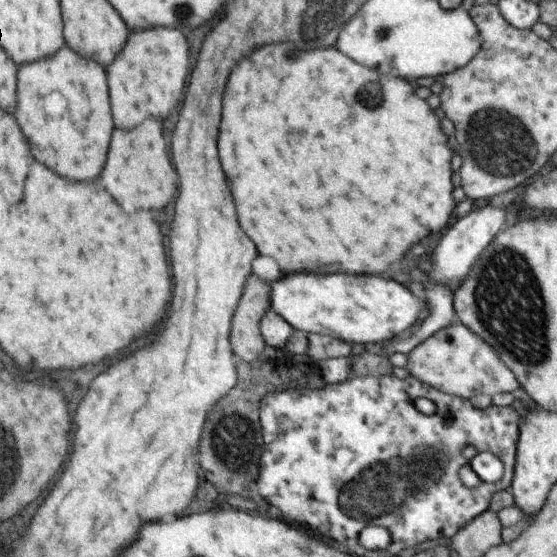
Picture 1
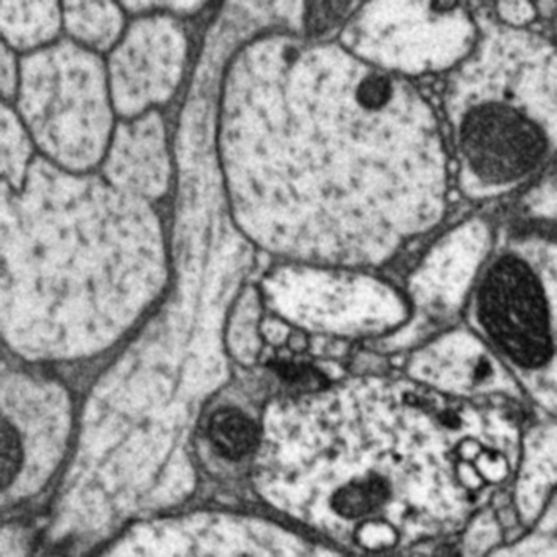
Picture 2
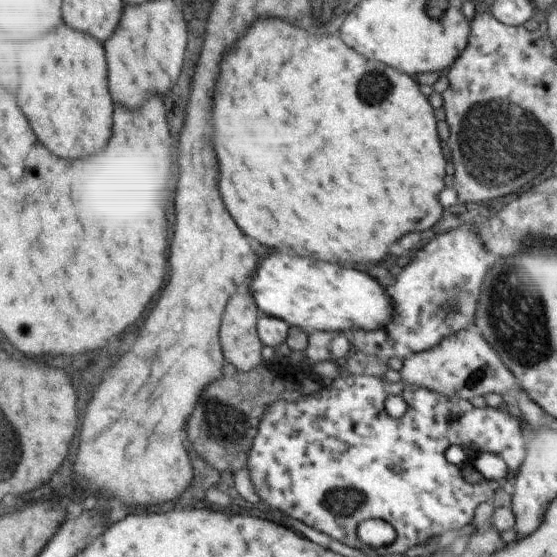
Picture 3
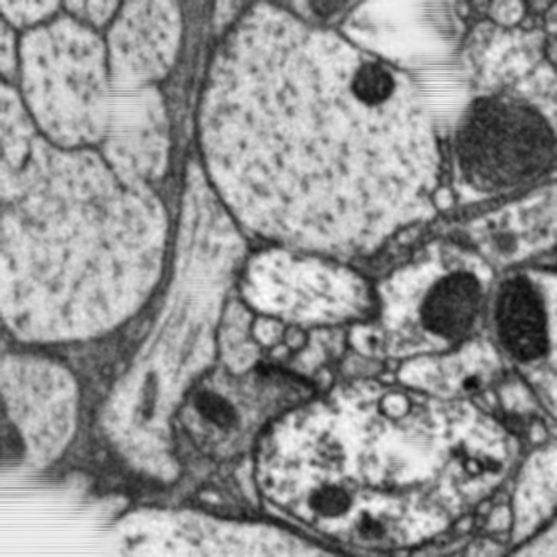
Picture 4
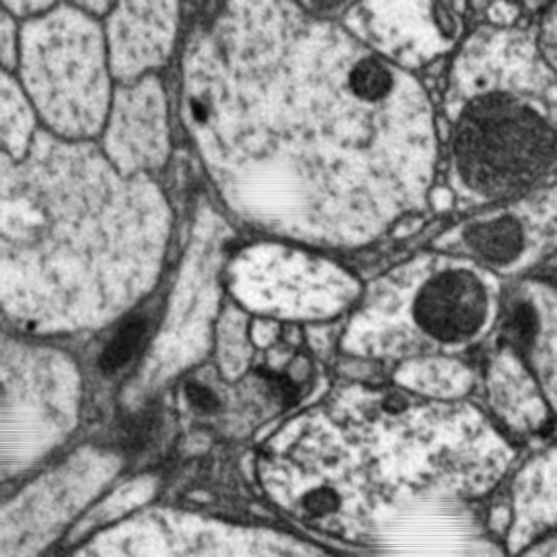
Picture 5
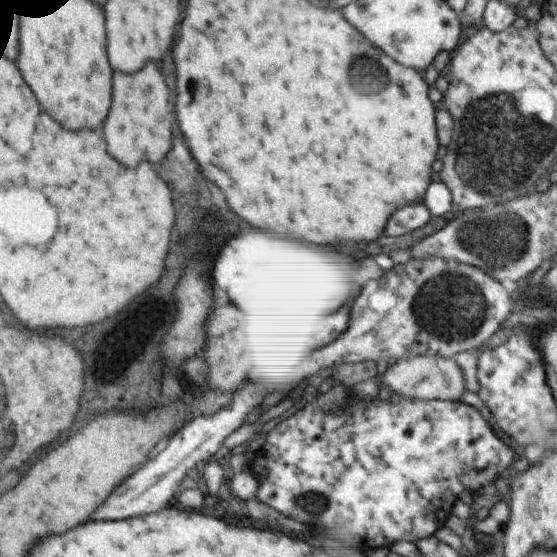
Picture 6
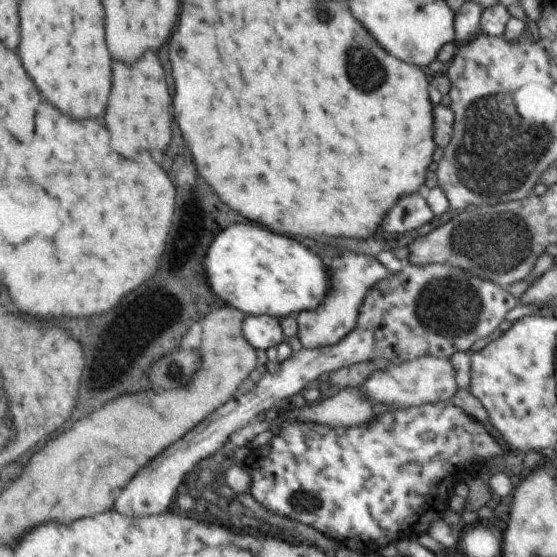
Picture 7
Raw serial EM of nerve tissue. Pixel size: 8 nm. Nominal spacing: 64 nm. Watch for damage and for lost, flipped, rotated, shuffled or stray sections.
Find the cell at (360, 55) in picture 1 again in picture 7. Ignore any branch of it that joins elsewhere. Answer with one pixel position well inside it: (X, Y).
(412, 21)

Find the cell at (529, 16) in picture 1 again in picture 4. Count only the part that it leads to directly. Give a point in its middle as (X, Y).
(507, 11)

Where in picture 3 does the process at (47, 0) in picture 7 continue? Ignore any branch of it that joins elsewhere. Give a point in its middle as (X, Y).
(65, 83)

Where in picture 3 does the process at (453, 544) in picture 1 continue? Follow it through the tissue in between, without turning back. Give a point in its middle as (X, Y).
(485, 540)

